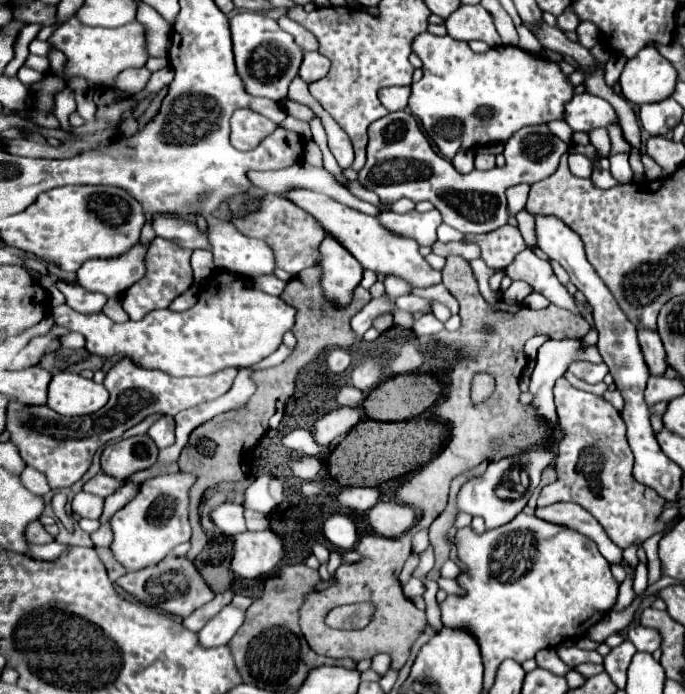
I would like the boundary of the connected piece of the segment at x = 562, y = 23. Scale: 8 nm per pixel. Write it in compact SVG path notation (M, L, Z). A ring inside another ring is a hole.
M567 8L559 18L557 18L557 26L561 28L561 30L575 30L577 26L579 26L579 20L577 20L577 16L573 16L573 10L571 8Z

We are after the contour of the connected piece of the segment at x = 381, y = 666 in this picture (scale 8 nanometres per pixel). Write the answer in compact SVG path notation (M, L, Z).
M377 654L377 656L371 660L371 670L383 676L383 674L389 670L389 662L391 662L391 660L389 660L387 654Z

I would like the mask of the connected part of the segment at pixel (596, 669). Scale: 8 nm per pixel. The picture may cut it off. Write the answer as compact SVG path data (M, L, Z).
M585 662L585 664L577 664L575 670L577 670L579 674L583 674L585 678L591 678L591 676L603 672L603 664L589 664L589 662Z

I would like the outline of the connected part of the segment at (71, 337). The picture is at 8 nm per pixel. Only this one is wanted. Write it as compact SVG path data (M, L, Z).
M69 332L61 340L61 348L85 348L85 338L77 332Z

